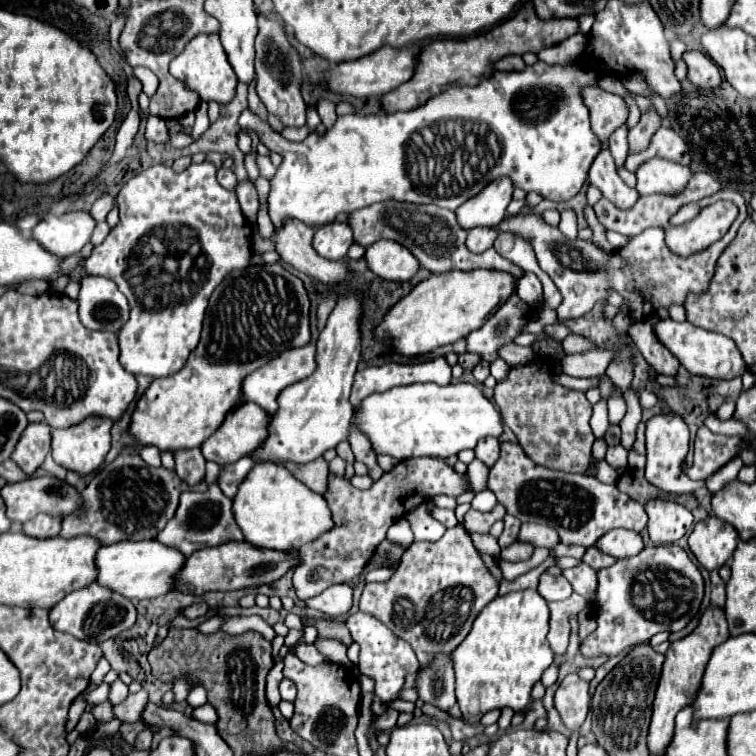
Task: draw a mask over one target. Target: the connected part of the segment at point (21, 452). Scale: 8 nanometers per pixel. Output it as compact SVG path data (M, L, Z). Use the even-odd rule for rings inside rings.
M38 422L28 424L10 458L30 476L44 462L48 452L50 452L50 426L46 422Z

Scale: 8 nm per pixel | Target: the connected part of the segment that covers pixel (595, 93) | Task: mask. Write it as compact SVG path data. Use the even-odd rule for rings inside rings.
M590 86L582 90L582 98L590 110L590 122L592 122L592 130L596 132L596 136L606 142L610 138L610 134L618 128L624 126L628 120L628 106L626 102L616 96L610 94L602 88Z

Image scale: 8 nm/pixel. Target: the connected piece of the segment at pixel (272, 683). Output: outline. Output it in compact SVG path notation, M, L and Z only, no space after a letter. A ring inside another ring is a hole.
M274 664L274 668L270 670L268 678L266 678L266 700L270 702L270 706L278 706L280 702L280 694L278 694L278 684L282 680L282 664Z

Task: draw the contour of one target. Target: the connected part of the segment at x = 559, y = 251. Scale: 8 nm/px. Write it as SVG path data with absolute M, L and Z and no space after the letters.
M720 190L718 194L702 198L700 202L682 206L670 218L672 226L686 224L692 218L696 218L704 206L708 206L716 200L734 200L734 204L740 210L738 218L734 220L734 224L730 226L730 230L726 232L724 238L720 238L706 250L690 254L686 258L674 254L666 246L666 240L664 240L666 232L662 228L648 228L642 234L630 238L626 246L616 248L616 250L604 250L586 240L566 240L558 228L548 226L546 222L542 222L540 216L534 216L534 214L526 214L526 216L518 214L518 216L506 218L504 222L500 222L496 226L496 230L520 234L532 242L540 268L552 278L552 282L556 284L556 288L562 294L562 304L556 310L558 324L584 316L586 312L590 312L594 308L594 304L598 300L606 300L610 290L618 292L622 298L628 300L630 320L632 320L632 324L636 324L636 322L642 322L648 316L652 316L658 308L670 308L672 304L684 306L684 300L688 294L704 294L710 288L710 278L714 276L714 268L716 268L718 258L722 256L722 250L726 250L726 246L730 246L734 234L738 232L740 224L748 216L744 196L738 190Z

